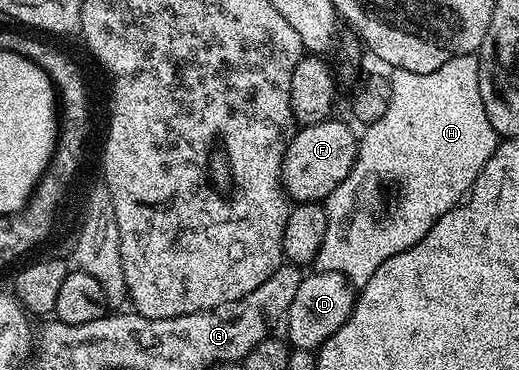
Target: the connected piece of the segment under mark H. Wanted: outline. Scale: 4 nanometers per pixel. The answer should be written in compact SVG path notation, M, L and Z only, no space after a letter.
M475 54L457 56L453 60L441 64L441 68L437 68L437 72L418 74L404 70L391 70L389 77L393 88L393 100L389 100L389 109L386 110L385 116L381 116L381 120L370 123L364 129L367 131L361 134L358 139L359 151L349 176L345 176L345 180L341 180L341 184L337 184L337 188L333 188L333 192L325 200L327 208L325 244L321 244L321 252L314 260L314 265L318 269L341 272L356 288L362 288L371 279L373 272L377 272L377 268L381 268L381 264L385 264L385 260L389 260L389 256L397 256L401 252L413 248L413 244L420 242L429 232L429 228L433 228L433 224L437 224L437 220L441 220L441 216L445 216L445 212L449 212L454 206L458 206L471 193L471 185L477 180L477 176L483 171L485 164L491 159L501 141L499 134L493 128L493 124L489 124L489 116L485 116L485 104L481 104L479 59Z

